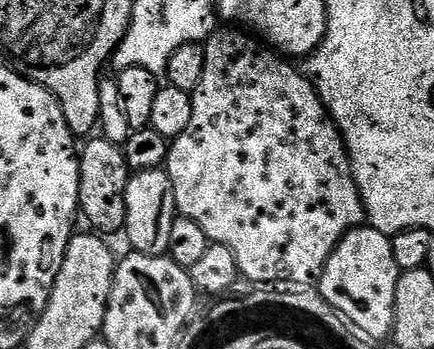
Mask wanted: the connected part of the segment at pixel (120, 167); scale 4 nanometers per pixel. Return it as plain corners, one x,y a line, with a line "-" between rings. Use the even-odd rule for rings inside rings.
104,135
94,136
79,149
79,206
80,216
90,230
101,235
120,234
127,223
127,183
131,170
125,150
111,143

